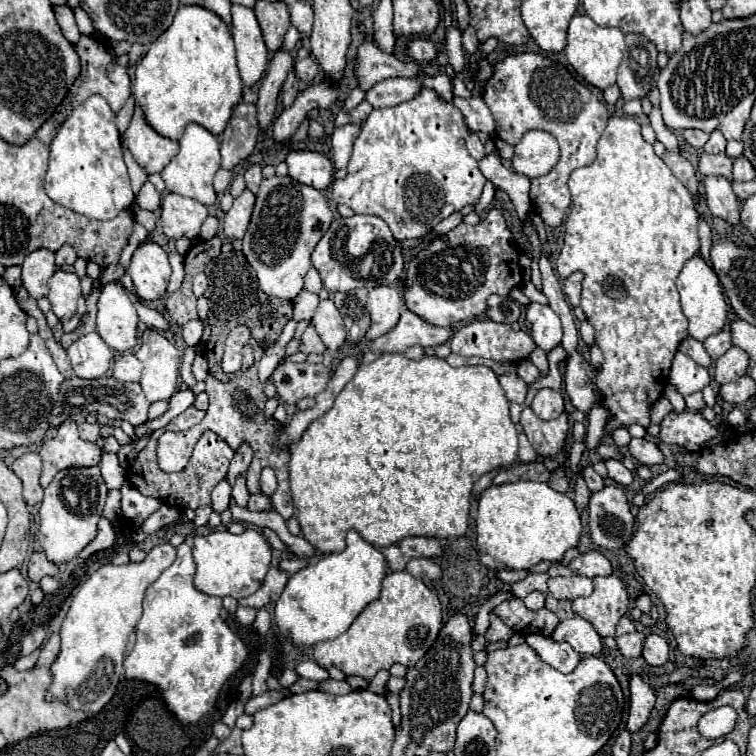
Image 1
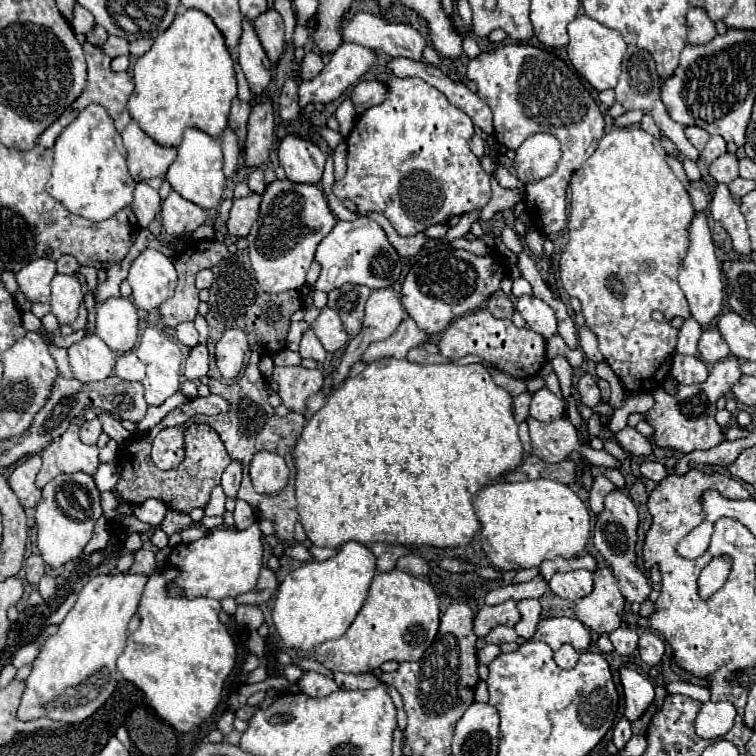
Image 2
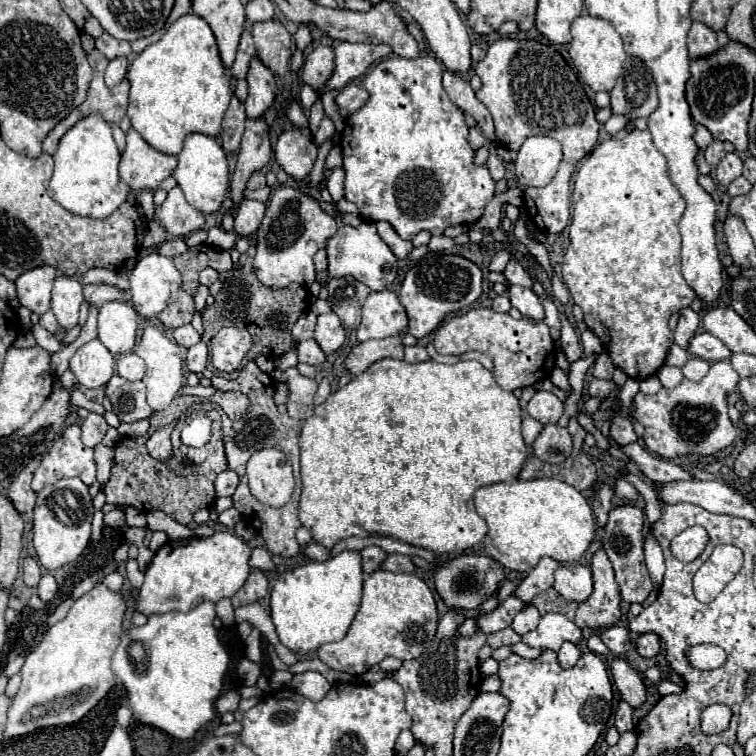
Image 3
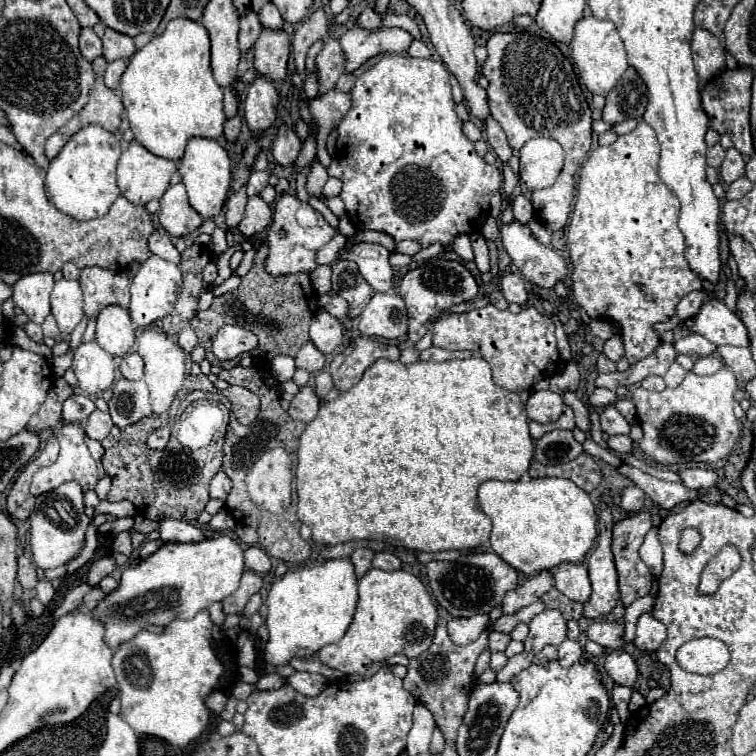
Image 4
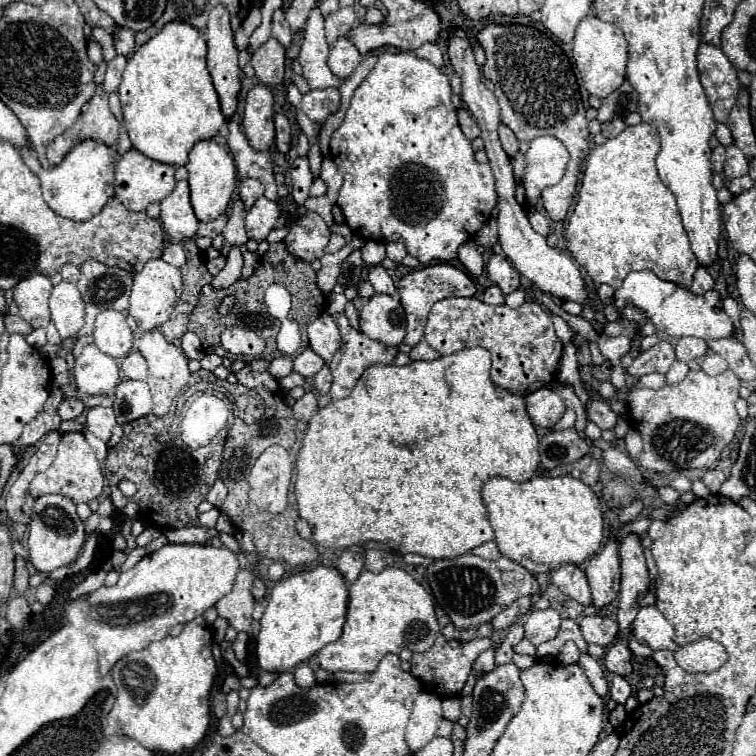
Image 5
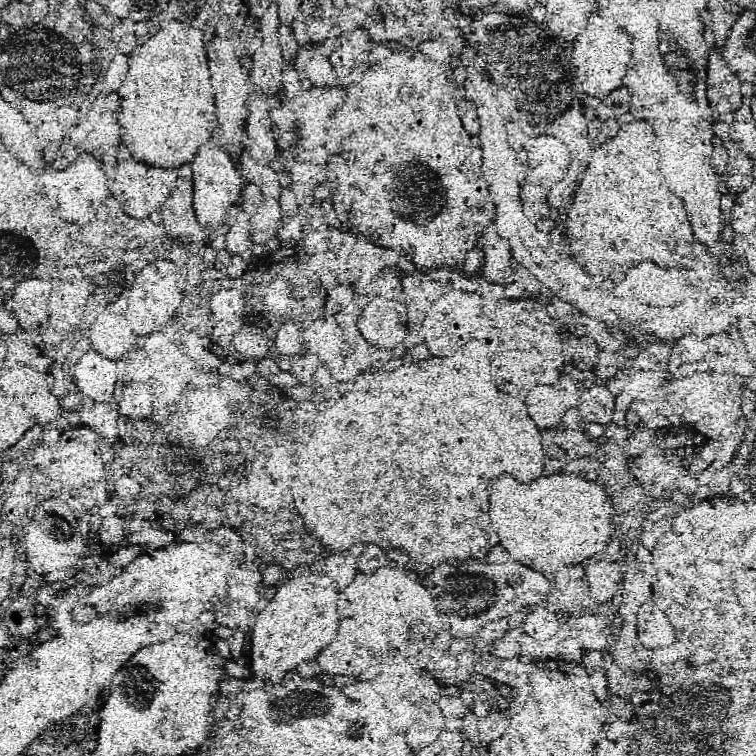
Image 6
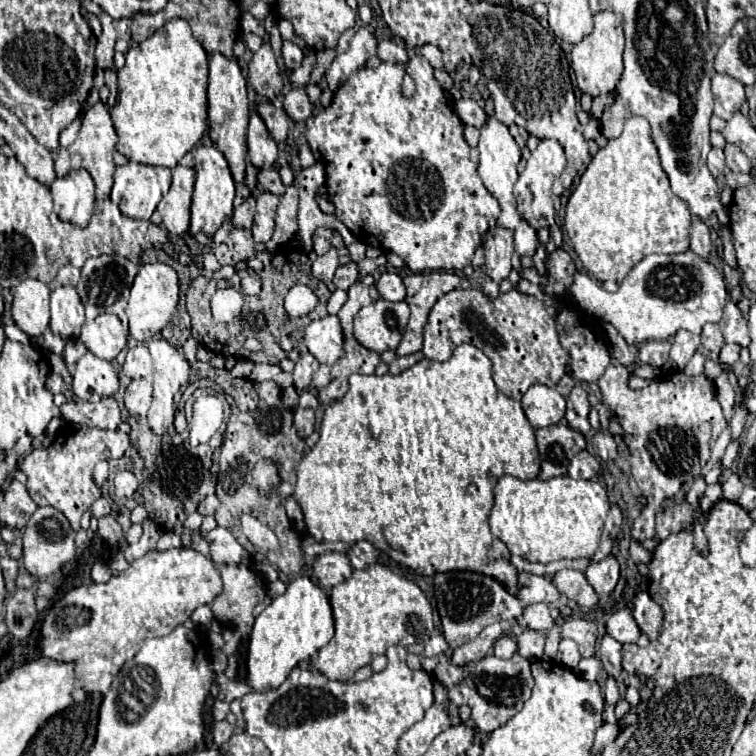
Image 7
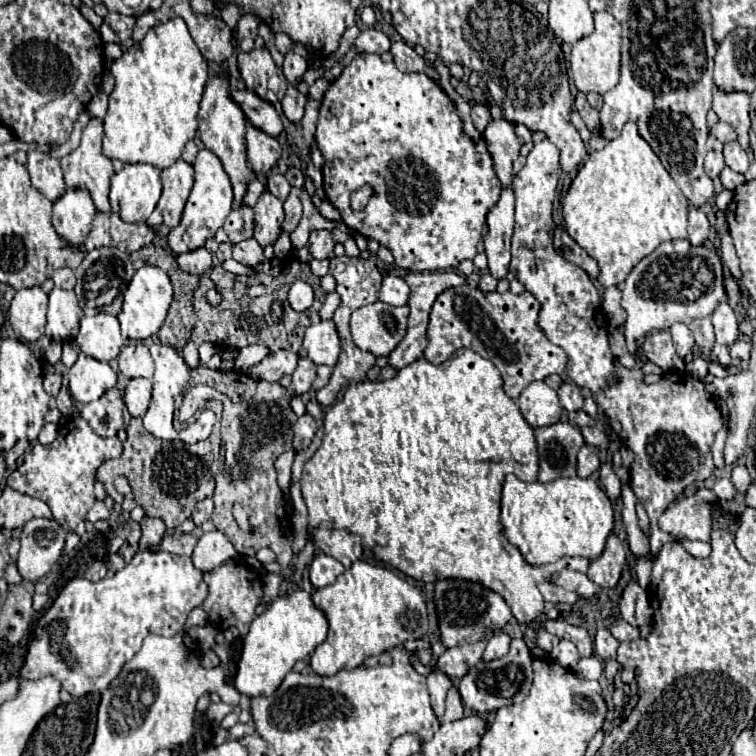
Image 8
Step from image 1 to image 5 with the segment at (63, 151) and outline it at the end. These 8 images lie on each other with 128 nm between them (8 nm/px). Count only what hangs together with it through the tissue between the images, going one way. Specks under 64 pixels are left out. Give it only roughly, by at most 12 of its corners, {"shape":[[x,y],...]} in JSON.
{"shape":[[94,140],[36,172],[46,204],[90,220],[114,196],[116,148]]}

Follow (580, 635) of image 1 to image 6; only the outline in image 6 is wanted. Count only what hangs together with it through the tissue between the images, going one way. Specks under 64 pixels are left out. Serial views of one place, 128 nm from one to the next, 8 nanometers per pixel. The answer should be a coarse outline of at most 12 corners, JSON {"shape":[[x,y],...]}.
{"shape":[[532,608],[524,632],[544,642],[554,636],[558,614]]}

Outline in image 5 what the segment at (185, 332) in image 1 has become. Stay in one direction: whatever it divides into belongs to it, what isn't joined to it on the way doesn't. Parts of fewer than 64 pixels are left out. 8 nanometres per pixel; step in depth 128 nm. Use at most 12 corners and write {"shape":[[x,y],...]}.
{"shape":[[194,332],[180,338],[188,358],[204,358],[202,342]]}

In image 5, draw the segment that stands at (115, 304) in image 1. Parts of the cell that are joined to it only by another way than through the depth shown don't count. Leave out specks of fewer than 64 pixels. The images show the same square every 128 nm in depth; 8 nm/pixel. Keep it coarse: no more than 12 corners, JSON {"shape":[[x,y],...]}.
{"shape":[[116,310],[96,316],[94,344],[112,358],[132,350],[132,330]]}

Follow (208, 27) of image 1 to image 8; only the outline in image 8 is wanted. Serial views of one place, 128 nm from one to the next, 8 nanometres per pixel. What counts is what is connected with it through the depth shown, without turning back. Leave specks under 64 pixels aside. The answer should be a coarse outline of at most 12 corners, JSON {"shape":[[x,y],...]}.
{"shape":[[186,22],[110,72],[102,152],[172,166],[198,130],[208,66]]}

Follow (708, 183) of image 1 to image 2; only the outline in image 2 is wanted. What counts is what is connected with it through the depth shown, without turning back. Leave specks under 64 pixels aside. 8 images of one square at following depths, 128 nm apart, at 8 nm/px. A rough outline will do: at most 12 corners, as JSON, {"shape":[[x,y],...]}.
{"shape":[[726,184],[716,186],[710,214],[730,234],[732,248],[750,256],[746,220]]}

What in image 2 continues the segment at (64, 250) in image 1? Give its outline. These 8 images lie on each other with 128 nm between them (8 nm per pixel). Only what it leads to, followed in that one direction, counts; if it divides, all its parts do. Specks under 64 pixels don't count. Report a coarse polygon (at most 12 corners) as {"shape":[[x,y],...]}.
{"shape":[[74,256],[58,260],[60,274],[74,274],[80,268]]}

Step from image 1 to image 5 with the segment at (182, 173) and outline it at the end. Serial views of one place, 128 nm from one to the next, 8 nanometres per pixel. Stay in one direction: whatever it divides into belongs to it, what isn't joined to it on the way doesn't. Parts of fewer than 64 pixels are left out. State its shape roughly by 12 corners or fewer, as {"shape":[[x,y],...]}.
{"shape":[[216,140],[192,148],[192,208],[200,222],[226,212],[236,190],[232,154]]}

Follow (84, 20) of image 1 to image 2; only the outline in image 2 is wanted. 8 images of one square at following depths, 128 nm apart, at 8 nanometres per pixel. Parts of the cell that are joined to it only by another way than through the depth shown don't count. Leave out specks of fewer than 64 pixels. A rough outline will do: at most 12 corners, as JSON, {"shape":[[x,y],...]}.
{"shape":[[94,26],[86,34],[90,44],[102,46],[108,38],[108,32],[102,26]]}

